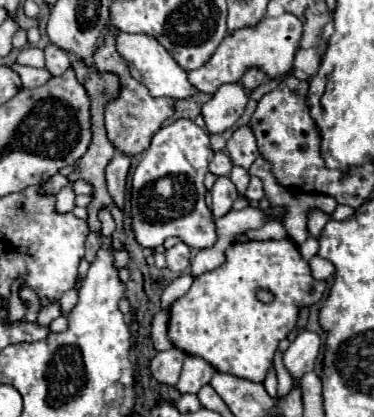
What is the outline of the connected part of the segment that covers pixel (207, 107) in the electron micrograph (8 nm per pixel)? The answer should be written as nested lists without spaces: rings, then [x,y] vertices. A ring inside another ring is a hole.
[[[224,84],[202,106],[208,134],[222,134],[236,124],[248,102],[248,92],[240,84]]]

